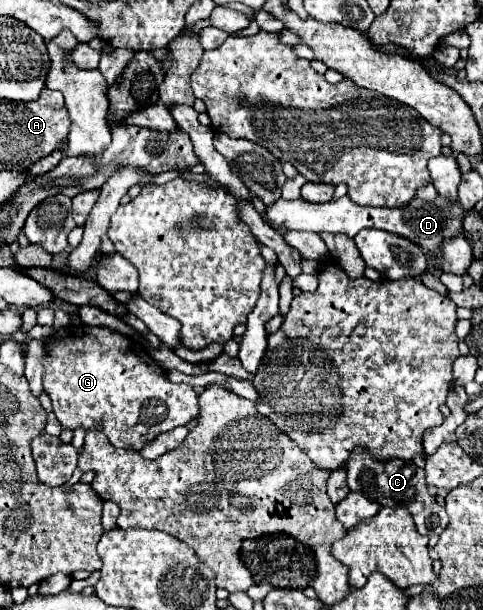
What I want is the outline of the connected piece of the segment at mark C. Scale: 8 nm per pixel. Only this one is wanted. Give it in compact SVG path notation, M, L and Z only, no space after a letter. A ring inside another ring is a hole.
M356 447L356 451L350 455L346 463L348 473L348 487L350 491L362 493L382 507L406 507L416 523L416 529L420 535L440 535L448 525L446 509L436 503L436 499L428 493L428 485L424 479L424 471L416 467L412 461L404 459L388 459L386 463L380 463L378 459L372 459L364 447Z

